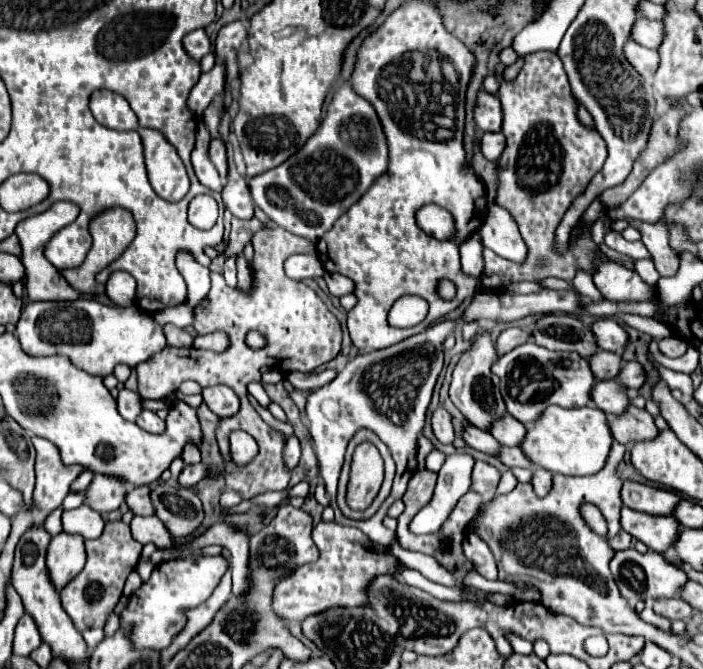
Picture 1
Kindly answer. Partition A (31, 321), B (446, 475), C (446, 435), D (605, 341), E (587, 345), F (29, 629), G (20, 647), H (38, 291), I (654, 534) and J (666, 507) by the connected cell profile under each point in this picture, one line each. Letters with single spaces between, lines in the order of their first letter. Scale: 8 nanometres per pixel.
A
B
C
D
E
F G
H
I
J

